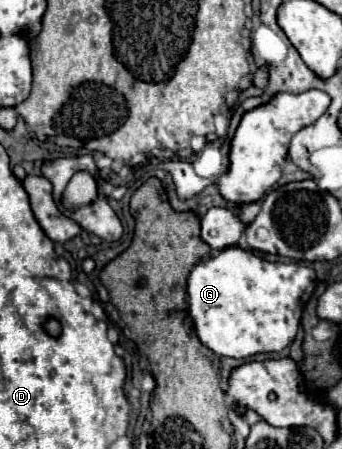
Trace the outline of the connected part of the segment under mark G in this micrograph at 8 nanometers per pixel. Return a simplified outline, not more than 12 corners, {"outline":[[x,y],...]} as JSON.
{"outline":[[229,247],[191,269],[219,357],[279,353],[317,275]]}

